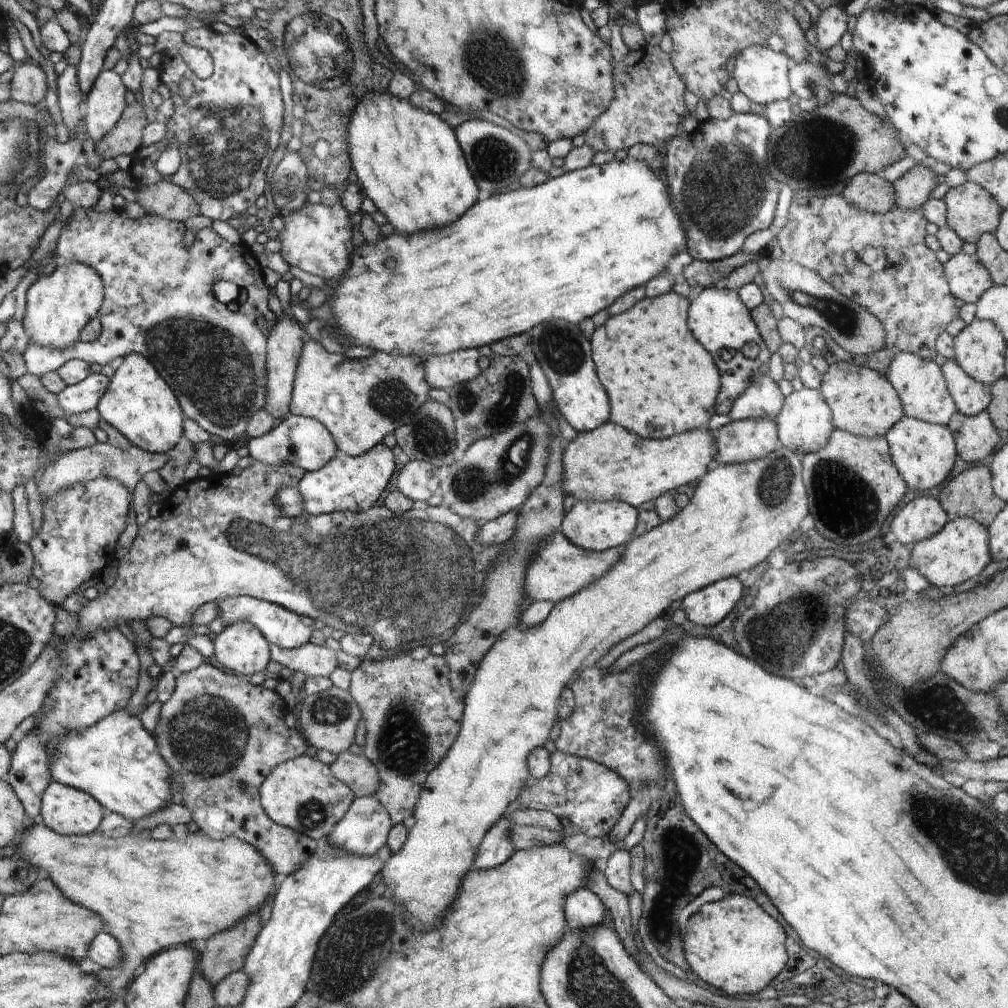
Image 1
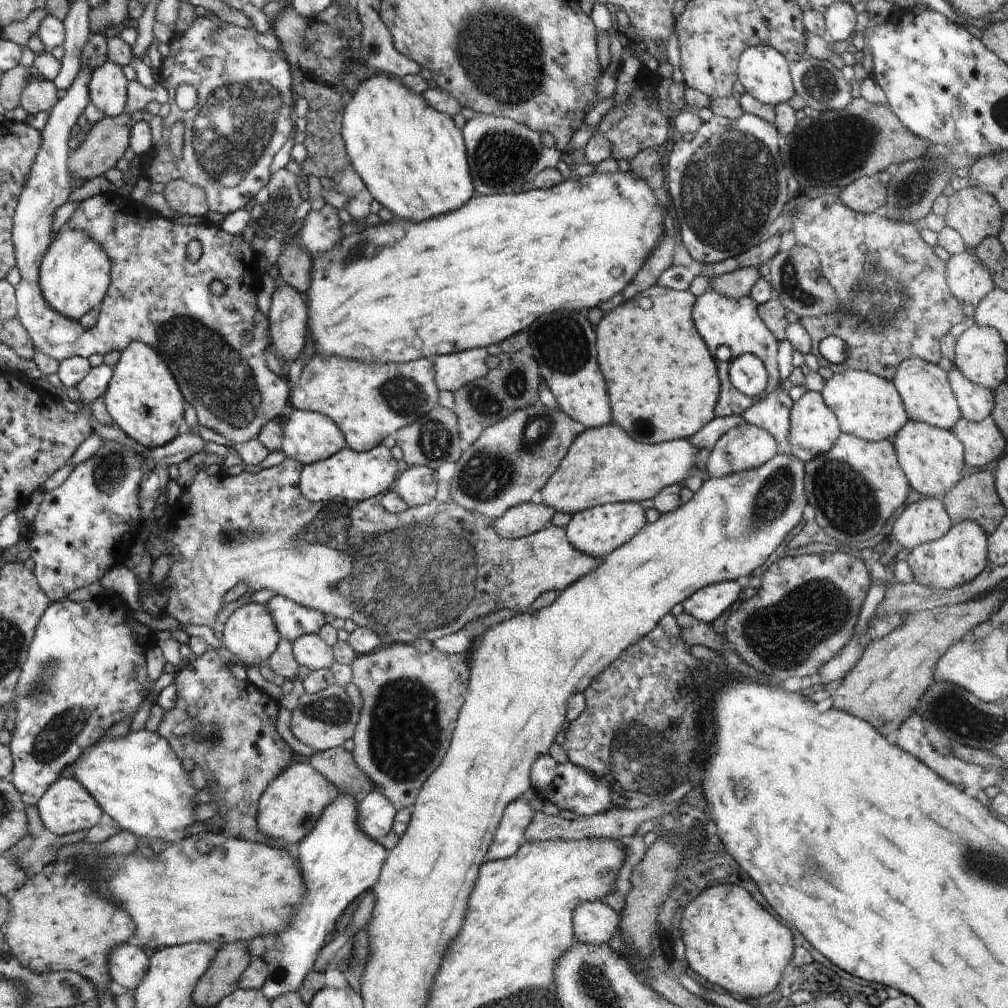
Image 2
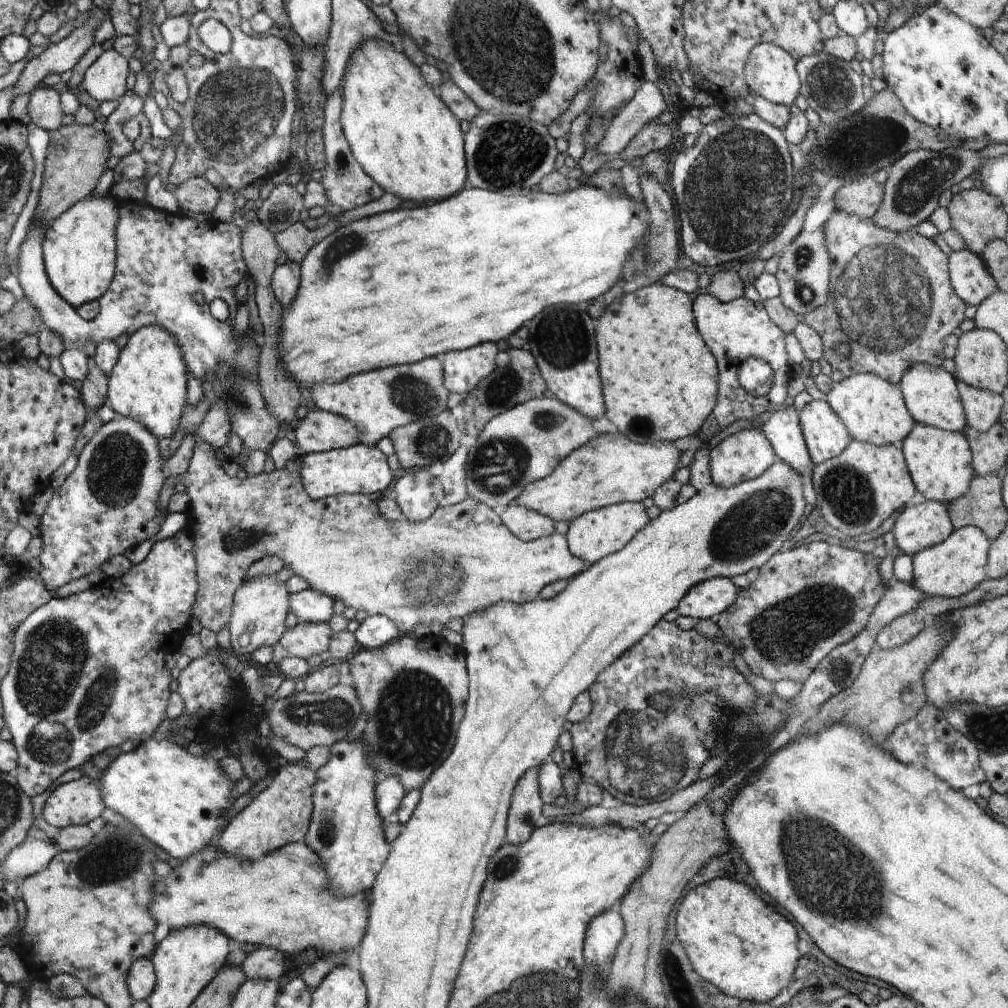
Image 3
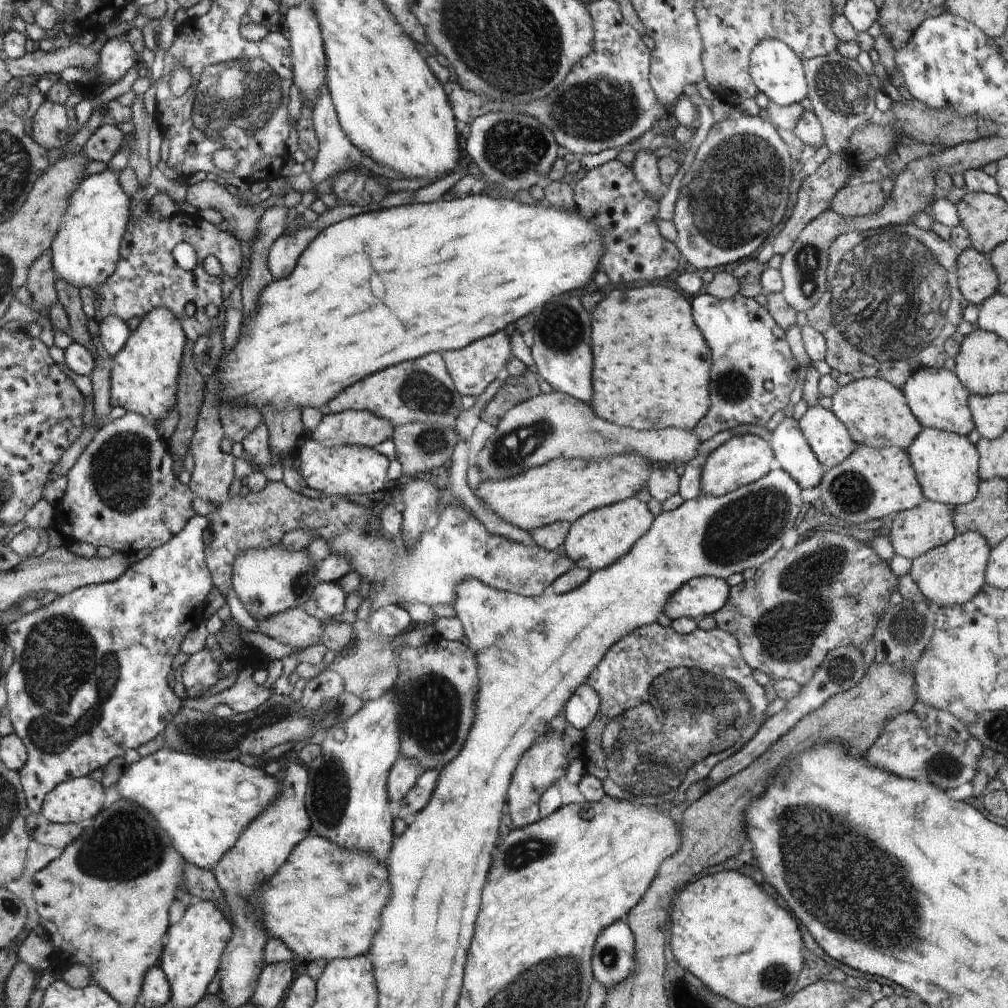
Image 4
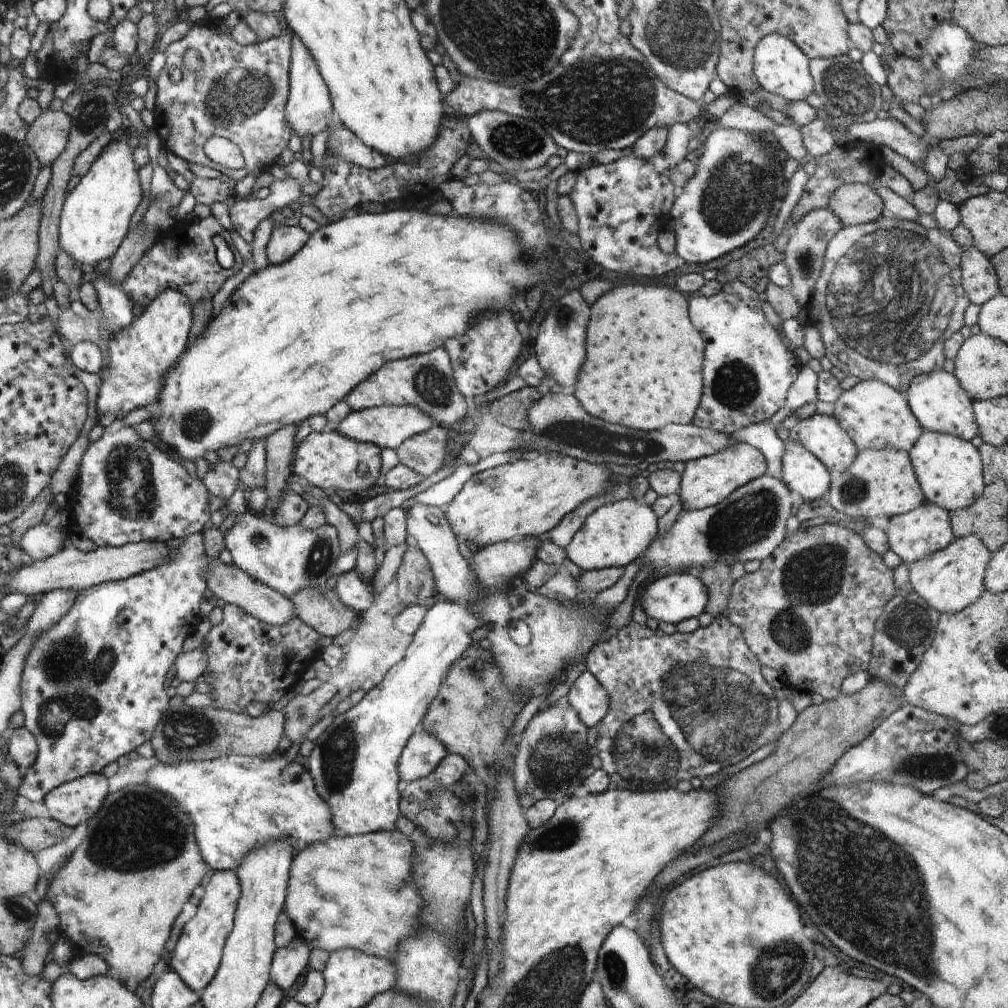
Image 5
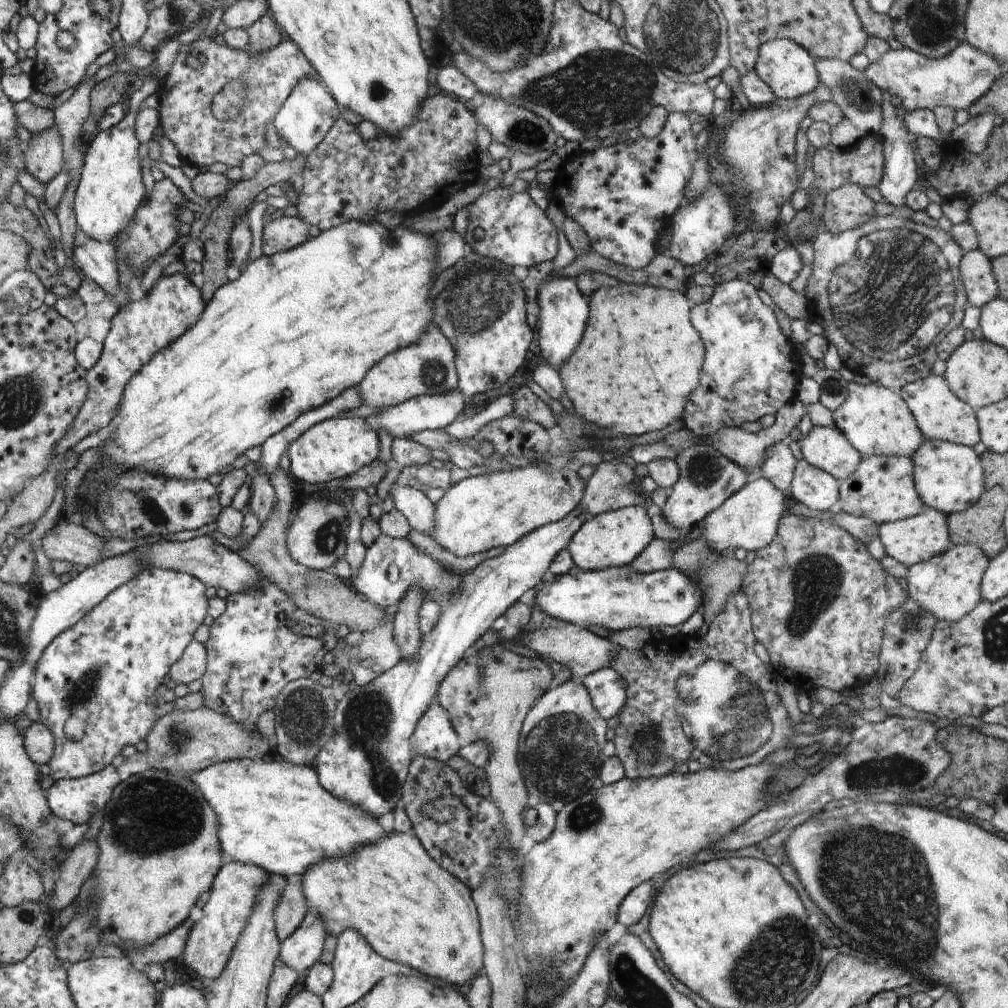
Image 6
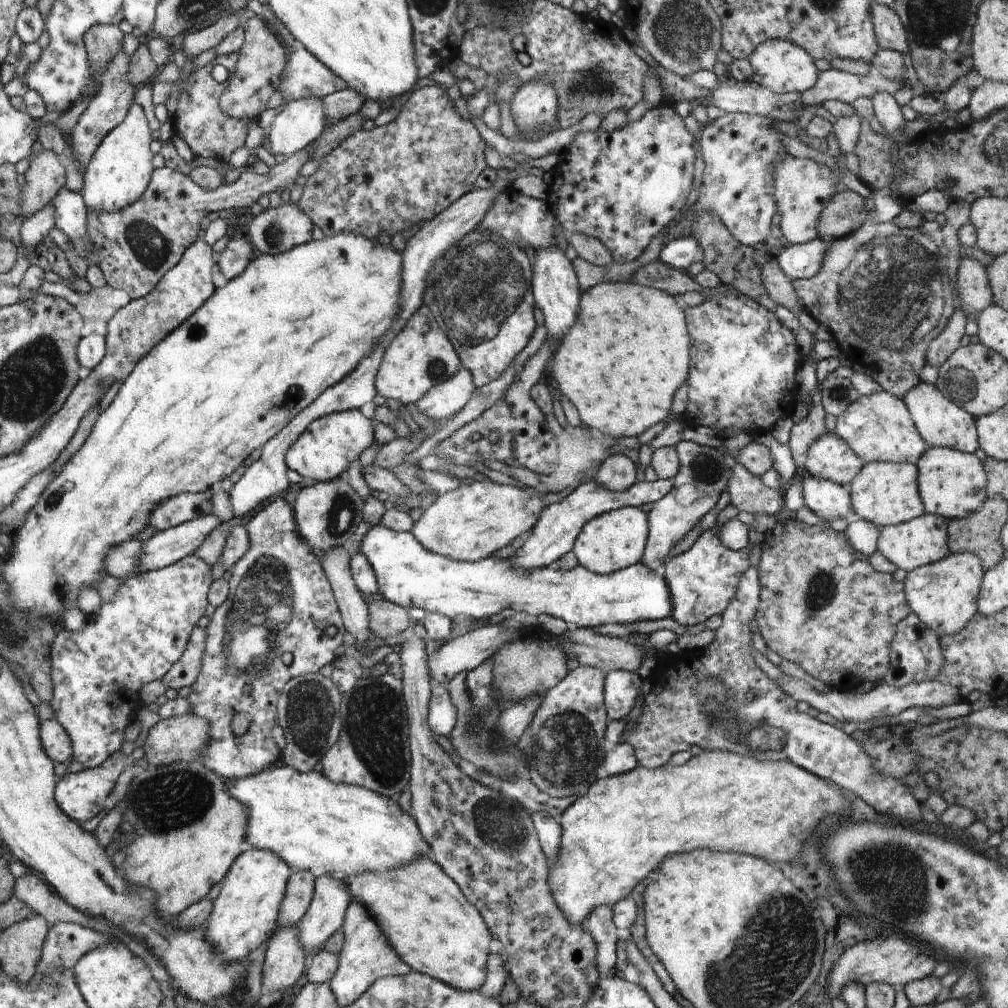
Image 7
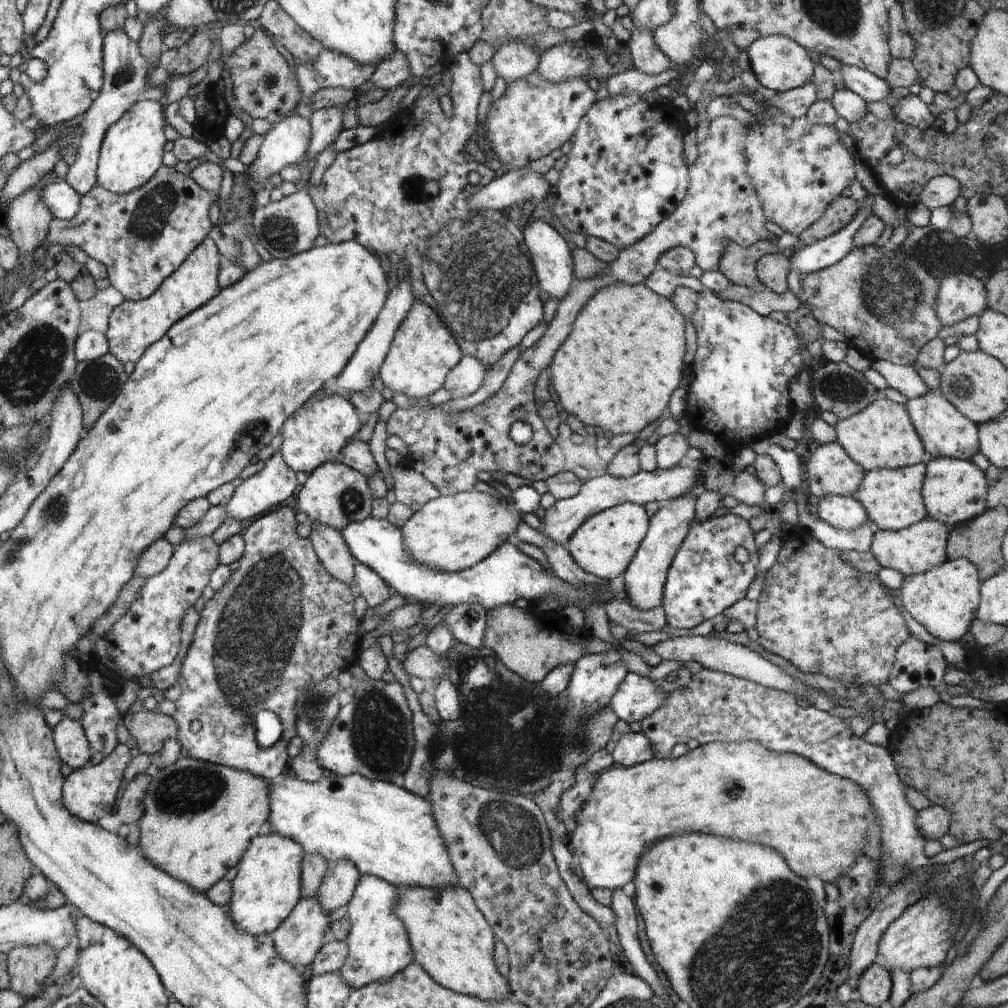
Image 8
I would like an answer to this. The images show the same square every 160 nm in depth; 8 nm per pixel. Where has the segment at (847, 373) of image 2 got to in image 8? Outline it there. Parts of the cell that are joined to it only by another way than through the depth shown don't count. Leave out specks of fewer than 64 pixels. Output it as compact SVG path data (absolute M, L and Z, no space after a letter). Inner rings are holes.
M882 395L859 413L839 420L835 431L837 442L865 471L904 468L927 459L923 442L910 420L906 407Z

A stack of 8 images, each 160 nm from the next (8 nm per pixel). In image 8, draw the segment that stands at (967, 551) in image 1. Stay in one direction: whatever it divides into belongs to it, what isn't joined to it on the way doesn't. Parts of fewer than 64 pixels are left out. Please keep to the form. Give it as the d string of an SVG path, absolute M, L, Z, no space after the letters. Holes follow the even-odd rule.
M947 559L944 564L929 571L904 577L901 588L897 591L898 602L934 638L957 642L970 631L972 622L977 618L981 583L978 569L968 559Z

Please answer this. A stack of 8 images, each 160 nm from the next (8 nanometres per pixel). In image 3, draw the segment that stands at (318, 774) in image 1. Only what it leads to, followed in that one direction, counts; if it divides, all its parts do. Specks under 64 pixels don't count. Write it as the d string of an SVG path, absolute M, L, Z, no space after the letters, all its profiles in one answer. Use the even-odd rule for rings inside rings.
M286 764L272 784L262 790L254 801L228 822L227 829L220 834L217 846L236 858L256 862L266 854L283 849L291 843L305 843L315 810L315 786L318 776L310 767L302 764Z

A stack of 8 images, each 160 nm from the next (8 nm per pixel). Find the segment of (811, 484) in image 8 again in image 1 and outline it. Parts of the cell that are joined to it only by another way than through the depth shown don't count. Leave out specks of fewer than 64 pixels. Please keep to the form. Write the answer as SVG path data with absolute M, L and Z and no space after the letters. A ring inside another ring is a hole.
M802 388L785 397L781 413L775 418L778 423L780 445L803 456L823 449L835 429L830 407L824 402L820 389Z

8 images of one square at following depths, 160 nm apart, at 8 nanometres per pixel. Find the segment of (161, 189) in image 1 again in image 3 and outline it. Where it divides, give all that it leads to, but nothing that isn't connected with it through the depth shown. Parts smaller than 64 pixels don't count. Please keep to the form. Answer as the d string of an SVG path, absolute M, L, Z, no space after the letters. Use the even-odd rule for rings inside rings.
M204 177L185 181L173 194L180 210L194 213L212 213L219 202L220 192Z

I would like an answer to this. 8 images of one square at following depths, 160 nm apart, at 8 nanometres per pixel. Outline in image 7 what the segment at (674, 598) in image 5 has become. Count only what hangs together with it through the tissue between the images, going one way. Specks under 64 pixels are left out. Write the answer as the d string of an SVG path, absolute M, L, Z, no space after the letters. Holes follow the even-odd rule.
M381 522L369 528L360 542L358 553L366 557L375 572L380 598L406 608L423 608L428 613L444 615L451 619L456 616L467 616L482 619L488 624L490 616L502 612L505 608L512 608L516 612L524 610L528 614L560 618L569 626L593 629L608 623L628 625L641 620L666 618L673 612L672 594L668 582L664 580L661 572L652 571L642 563L636 563L609 575L599 575L580 566L572 570L560 570L554 566L521 569L511 565L509 559L494 557L469 563L434 554L420 544L412 531L396 532Z

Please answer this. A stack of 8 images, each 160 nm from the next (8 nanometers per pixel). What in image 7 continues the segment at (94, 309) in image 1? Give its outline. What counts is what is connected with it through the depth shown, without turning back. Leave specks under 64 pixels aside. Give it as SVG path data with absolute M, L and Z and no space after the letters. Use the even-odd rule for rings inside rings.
M132 103L124 120L115 126L96 147L83 172L83 188L80 190L88 211L108 212L126 209L146 192L152 170L152 131L146 114L137 103Z

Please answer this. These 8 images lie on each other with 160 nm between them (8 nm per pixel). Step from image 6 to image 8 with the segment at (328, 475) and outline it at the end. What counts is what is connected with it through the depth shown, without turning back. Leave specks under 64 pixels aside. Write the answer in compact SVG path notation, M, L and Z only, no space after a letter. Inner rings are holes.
M323 388L296 412L296 418L284 426L284 434L279 440L284 462L295 472L310 474L327 462L340 459L340 446L346 438L356 434L360 420L354 405L342 395L327 395Z

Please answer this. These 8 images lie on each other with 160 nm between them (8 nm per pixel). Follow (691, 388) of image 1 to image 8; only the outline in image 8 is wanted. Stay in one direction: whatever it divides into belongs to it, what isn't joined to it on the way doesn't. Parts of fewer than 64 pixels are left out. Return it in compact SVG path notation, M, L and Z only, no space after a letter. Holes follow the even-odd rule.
M643 282L637 285L627 285L626 283L614 283L610 286L600 289L596 294L592 295L590 301L584 305L582 312L576 317L574 328L571 330L570 336L560 345L559 350L555 354L554 360L550 364L551 368L551 384L557 392L560 402L566 413L578 417L578 420L584 425L600 426L612 434L636 434L640 432L644 426L648 426L650 422L654 422L656 418L660 418L660 414L664 412L664 408L668 406L670 394L678 388L680 378L682 378L682 358L686 352L686 336L684 336L684 317L674 307L669 298L658 296L652 292ZM618 346L620 346L620 354L622 354L622 366L628 370L618 370Z

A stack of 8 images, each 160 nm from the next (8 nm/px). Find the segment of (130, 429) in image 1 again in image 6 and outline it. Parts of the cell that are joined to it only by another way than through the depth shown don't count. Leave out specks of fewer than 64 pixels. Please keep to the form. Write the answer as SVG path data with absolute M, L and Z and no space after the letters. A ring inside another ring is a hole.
M188 264L186 273L162 275L153 287L146 292L142 300L130 300L112 318L111 327L103 340L103 349L98 362L88 370L87 381L89 393L78 416L74 420L67 436L59 442L55 450L57 458L72 449L85 436L108 426L119 412L132 377L136 376L143 366L152 361L168 346L183 336L202 316L206 308L200 289L190 280L195 267Z

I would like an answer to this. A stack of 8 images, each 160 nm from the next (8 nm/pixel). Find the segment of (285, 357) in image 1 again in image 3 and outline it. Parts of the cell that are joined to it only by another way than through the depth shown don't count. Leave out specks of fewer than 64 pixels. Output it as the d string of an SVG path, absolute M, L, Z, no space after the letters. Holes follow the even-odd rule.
M281 259L274 270L271 286L283 310L292 303L301 285L302 267L295 261Z

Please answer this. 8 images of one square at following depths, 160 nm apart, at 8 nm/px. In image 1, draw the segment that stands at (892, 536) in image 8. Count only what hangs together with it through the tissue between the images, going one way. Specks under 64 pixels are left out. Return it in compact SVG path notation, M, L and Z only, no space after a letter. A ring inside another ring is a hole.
M921 496L921 498L913 499L898 510L898 513L893 516L889 530L895 533L897 540L903 545L912 546L915 542L939 533L948 521L948 515L934 497Z

